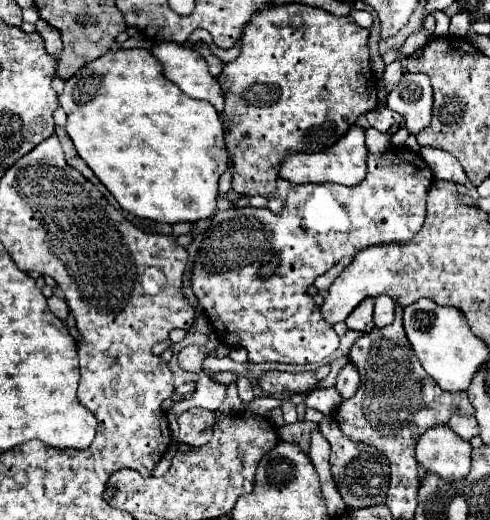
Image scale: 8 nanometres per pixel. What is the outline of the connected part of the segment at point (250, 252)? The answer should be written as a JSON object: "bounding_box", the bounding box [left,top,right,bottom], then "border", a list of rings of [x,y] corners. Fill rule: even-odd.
{"bounding_box":[191,145,435,365],"border":[[[389,145],[385,153],[367,155],[367,177],[359,185],[293,185],[289,187],[281,213],[271,213],[267,207],[231,207],[217,211],[211,217],[209,229],[205,231],[201,249],[195,257],[191,289],[217,333],[219,343],[227,347],[243,347],[247,351],[247,361],[251,363],[273,361],[305,365],[327,359],[339,347],[339,337],[333,327],[323,321],[321,311],[307,289],[345,255],[355,257],[369,245],[411,239],[423,225],[425,197],[433,181],[435,177],[421,155],[409,151],[407,147]],[[273,251],[279,257],[279,269],[275,269],[269,277],[261,277],[261,267],[273,259]]]}

